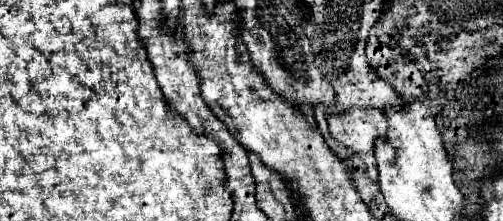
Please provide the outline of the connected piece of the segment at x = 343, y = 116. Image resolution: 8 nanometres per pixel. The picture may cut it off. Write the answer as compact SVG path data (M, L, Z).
M353 106L345 112L327 114L331 136L349 146L363 162L367 162L367 176L377 180L377 162L373 154L373 140L385 136L387 118L381 110L371 106Z

